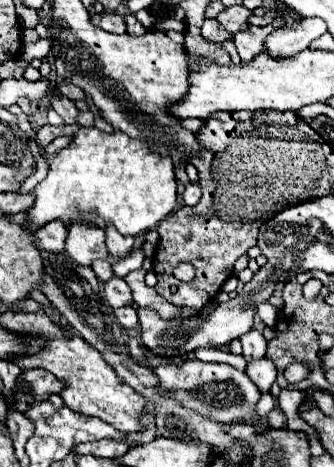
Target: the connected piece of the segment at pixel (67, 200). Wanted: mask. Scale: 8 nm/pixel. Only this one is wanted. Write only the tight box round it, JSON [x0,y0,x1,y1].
[25,127,177,235]

